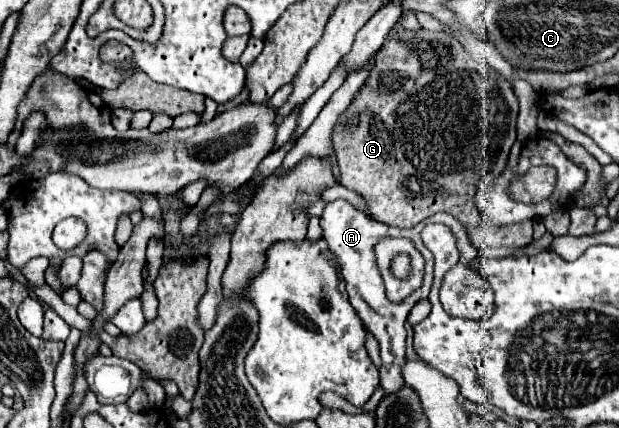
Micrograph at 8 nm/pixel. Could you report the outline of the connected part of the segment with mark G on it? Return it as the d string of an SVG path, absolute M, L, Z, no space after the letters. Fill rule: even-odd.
M429 30L391 32L389 40L375 56L369 78L335 124L339 126L339 122L347 122L351 114L359 114L359 126L343 134L335 134L333 128L341 184L361 194L369 204L371 216L389 226L411 228L437 212L447 212L465 226L475 248L523 248L533 242L531 222L495 228L481 218L475 206L481 176L497 178L507 166L509 150L517 136L517 112L519 102L509 82L497 76L495 70L479 64L455 36Z

